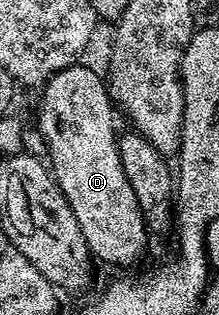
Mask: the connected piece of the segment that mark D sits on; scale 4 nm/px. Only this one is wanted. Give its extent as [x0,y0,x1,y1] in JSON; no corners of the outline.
[36,63,149,270]

